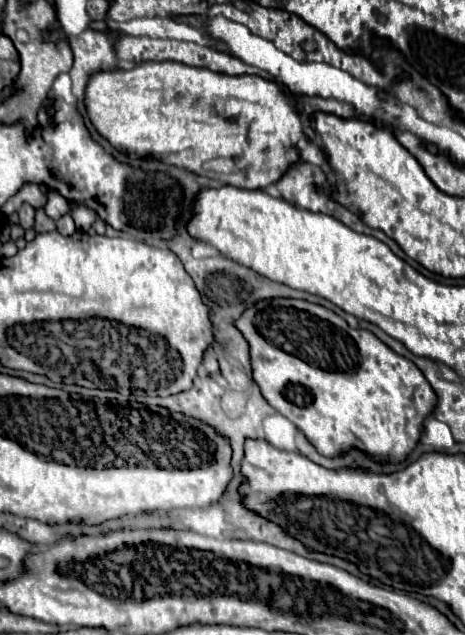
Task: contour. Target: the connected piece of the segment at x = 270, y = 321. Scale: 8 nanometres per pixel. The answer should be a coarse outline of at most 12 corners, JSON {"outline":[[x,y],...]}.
{"outline":[[255,301],[251,377],[321,455],[399,463],[435,393],[323,305]]}

